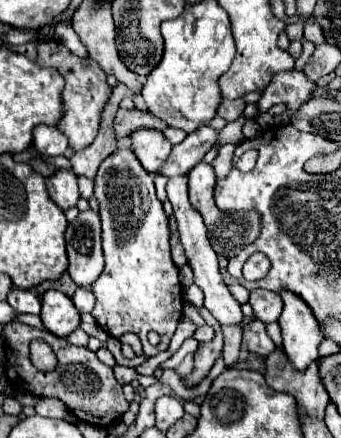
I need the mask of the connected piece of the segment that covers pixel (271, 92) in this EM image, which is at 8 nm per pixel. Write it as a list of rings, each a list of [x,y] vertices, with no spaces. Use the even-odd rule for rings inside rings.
[[[280,72],[262,92],[258,110],[268,112],[274,104],[286,104],[292,112],[296,112],[304,102],[308,102],[314,96],[316,88],[316,82],[310,82],[310,78],[306,78],[304,72]]]

